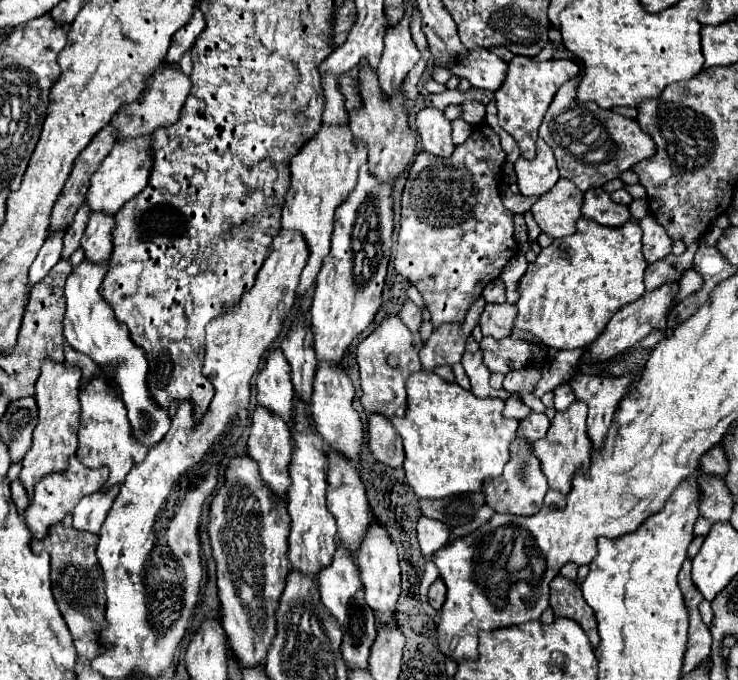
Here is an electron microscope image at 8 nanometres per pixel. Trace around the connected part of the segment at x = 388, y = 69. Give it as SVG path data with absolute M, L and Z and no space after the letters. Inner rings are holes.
M411 4L405 6L405 20L401 20L397 26L387 30L385 34L385 48L383 56L377 68L379 84L385 94L395 94L401 82L407 78L409 70L419 60L419 50L415 48L415 42L409 34L409 22L411 22Z

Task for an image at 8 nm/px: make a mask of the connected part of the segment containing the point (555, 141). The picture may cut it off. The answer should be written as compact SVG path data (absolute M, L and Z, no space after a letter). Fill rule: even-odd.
M579 78L565 82L557 90L543 124L539 126L539 138L551 146L559 174L569 178L581 192L587 192L589 188L599 188L617 178L617 174L633 168L637 162L651 158L655 154L655 142L639 128L637 120L629 120L611 110L601 110L593 102L577 102L577 84Z

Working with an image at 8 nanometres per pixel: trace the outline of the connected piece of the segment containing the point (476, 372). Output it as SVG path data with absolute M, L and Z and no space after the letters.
M465 352L461 358L461 364L471 380L471 392L475 392L475 396L479 398L501 398L501 400L509 400L511 392L505 390L495 390L489 386L489 376L491 372L487 370L487 366L483 366L483 354L481 352Z

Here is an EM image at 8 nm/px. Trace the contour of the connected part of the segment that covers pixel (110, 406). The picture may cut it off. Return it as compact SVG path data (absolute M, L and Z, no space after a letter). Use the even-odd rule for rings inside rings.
M65 346L65 364L67 366L69 364L79 366L83 372L83 380L87 382L79 394L81 424L79 424L77 458L87 468L107 466L109 468L109 480L103 486L103 490L109 490L111 486L125 482L125 474L131 470L131 466L143 462L143 458L147 456L147 448L143 444L139 446L139 442L133 438L133 430L131 430L131 424L127 420L127 410L123 406L117 390L111 388L103 376L93 378L93 374L99 372L97 364L91 362L91 358L87 358L83 354L75 354L75 350L71 350L69 346Z

